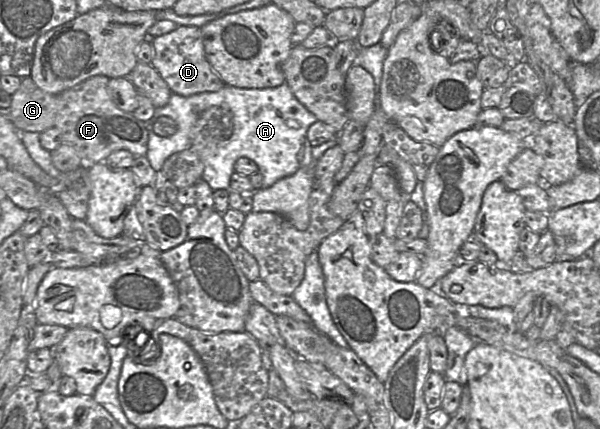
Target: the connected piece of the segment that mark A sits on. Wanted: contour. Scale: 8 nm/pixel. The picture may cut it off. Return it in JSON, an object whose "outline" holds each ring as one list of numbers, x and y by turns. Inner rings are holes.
{"outline":[[285,82,274,88,248,89,225,85,217,92,203,92,191,96,172,94,164,107,155,108,153,117,145,122,148,130,146,157,151,167,158,172,172,154,187,150,191,146,190,132,199,113,212,106,228,108,233,115,233,132,228,140,220,143,213,156,204,161,202,179,213,191,230,190,230,179,235,162,246,157,253,160,262,174,260,188,269,188,278,180,294,174,302,167,314,164,312,146,308,140,308,128,318,119,294,96],[160,116,167,116,178,124,177,132,169,137,161,137,154,132,154,123]]}

